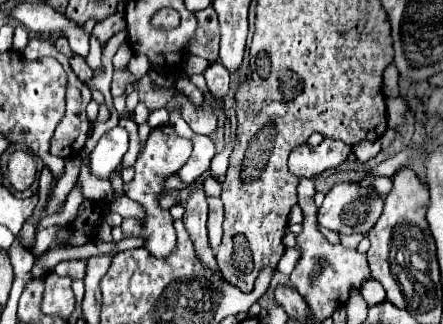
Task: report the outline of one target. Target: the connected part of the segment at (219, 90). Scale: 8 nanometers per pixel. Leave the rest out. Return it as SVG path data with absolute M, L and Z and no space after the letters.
M213 62L205 72L203 72L205 80L207 80L207 86L211 90L213 96L217 98L225 98L227 90L229 90L229 72L219 64L219 62Z

